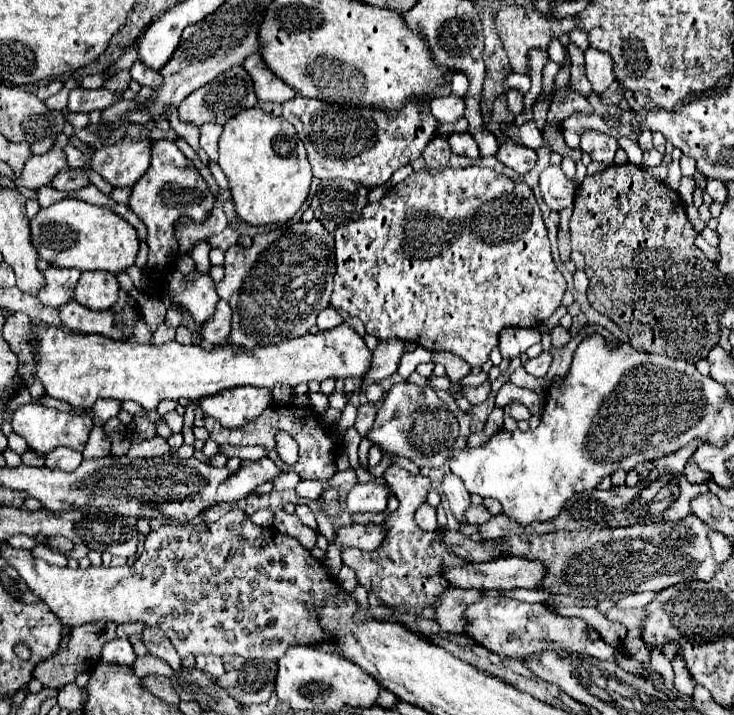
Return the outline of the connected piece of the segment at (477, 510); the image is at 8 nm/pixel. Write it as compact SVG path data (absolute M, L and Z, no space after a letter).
M472 505L468 509L468 513L466 513L466 521L470 525L482 525L482 523L486 523L490 519L492 519L492 513L484 505Z

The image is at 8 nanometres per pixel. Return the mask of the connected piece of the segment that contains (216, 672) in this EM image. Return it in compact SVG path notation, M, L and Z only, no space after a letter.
M198 655L196 657L196 667L204 673L210 673L212 677L222 677L226 673L222 659L216 655Z

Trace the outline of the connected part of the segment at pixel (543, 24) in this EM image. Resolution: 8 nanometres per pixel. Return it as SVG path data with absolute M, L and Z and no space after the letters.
M504 5L504 9L500 9L500 11L494 15L494 25L496 25L496 29L498 29L500 41L502 41L502 45L504 45L506 55L508 55L510 67L512 67L516 73L526 73L526 67L528 67L528 51L534 49L534 47L546 49L552 37L560 37L562 33L570 33L572 29L578 27L578 21L576 21L576 15L564 17L562 21L552 21L552 19L544 17L540 11L526 9L526 7L522 7L522 5Z

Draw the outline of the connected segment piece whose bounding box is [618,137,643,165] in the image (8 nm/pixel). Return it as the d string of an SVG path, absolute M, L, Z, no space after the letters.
M621 137L618 140L618 144L620 148L622 148L626 152L629 162L635 165L641 164L643 152L635 141Z

